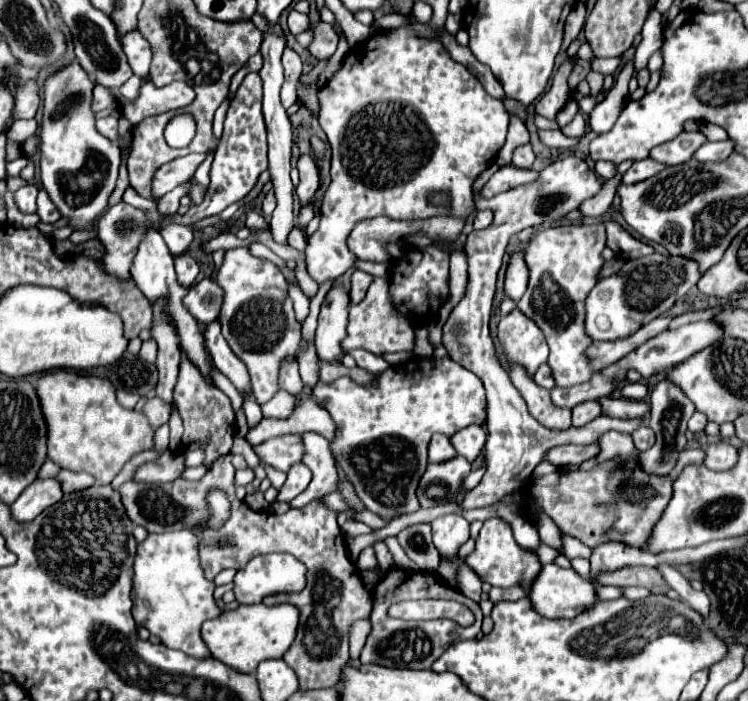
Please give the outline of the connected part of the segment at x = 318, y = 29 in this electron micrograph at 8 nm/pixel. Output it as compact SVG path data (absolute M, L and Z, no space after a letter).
M320 21L320 23L314 27L314 39L312 39L312 43L308 45L308 51L310 51L316 59L326 59L326 57L334 55L336 45L338 45L338 35L334 33L332 25Z

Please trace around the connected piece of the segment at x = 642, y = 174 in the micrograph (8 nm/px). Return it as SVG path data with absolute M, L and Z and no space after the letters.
M642 159L642 161L636 161L632 163L632 167L624 173L622 177L622 183L630 185L630 183L640 183L644 179L650 179L654 175L658 175L666 165L664 163L656 163L654 159Z

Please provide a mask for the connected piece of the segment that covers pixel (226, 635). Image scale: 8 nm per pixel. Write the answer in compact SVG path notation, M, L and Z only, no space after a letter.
M278 603L278 605L240 605L238 609L224 611L218 619L206 621L202 625L202 639L212 651L212 657L226 663L228 667L242 671L242 673L254 673L260 661L266 659L282 659L284 653L290 649L296 627L298 627L300 611L290 603Z

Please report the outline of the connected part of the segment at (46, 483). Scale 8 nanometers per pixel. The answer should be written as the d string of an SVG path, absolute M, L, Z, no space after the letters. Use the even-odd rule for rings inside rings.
M56 479L34 481L10 505L12 519L16 523L28 523L28 521L36 519L46 507L58 503L60 497L62 497L62 489L60 489L60 483Z

